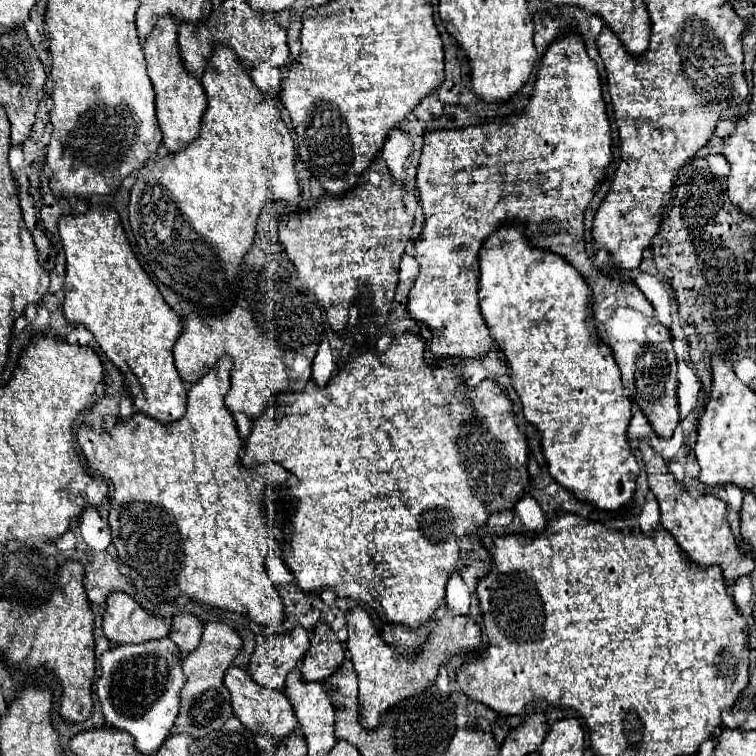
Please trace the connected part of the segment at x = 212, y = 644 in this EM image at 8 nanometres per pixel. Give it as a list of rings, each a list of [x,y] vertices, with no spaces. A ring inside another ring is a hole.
[[[207,622],[201,644],[189,652],[183,660],[183,672],[187,676],[187,684],[181,690],[181,710],[175,720],[171,734],[189,734],[193,738],[203,738],[211,730],[219,730],[225,720],[233,714],[231,696],[223,684],[223,674],[231,666],[233,658],[241,652],[243,640],[239,634],[223,622]]]

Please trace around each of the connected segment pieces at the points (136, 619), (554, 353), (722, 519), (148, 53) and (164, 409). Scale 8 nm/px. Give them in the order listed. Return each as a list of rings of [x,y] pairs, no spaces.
[[[113,592],[103,614],[103,632],[113,644],[139,644],[169,634],[169,622],[143,610],[129,594]]]
[[[521,222],[499,226],[479,252],[479,304],[495,338],[497,350],[507,354],[511,384],[521,398],[523,414],[541,432],[541,448],[549,474],[579,500],[603,510],[619,510],[635,494],[639,464],[627,444],[631,400],[623,392],[619,366],[609,346],[597,336],[591,288],[585,278],[559,254],[529,244]]]
[[[641,442],[639,450],[645,462],[649,488],[653,490],[661,506],[661,526],[677,540],[677,544],[691,556],[691,560],[699,566],[721,566],[727,582],[735,582],[737,578],[751,574],[755,568],[755,558],[753,554],[745,554],[739,550],[739,544],[735,542],[735,536],[725,516],[727,504],[713,494],[701,494],[697,498],[691,496],[669,472],[667,460],[663,460],[649,444]]]
[[[165,14],[157,20],[151,34],[143,44],[147,72],[155,88],[155,104],[157,104],[157,120],[163,132],[163,142],[169,152],[177,152],[187,146],[193,138],[197,138],[201,128],[201,116],[207,108],[207,96],[197,76],[187,72],[181,62],[181,52],[177,44],[177,20],[171,14]]]
[[[89,204],[89,212],[79,216],[61,216],[59,236],[67,254],[67,276],[65,276],[65,302],[63,312],[71,324],[83,324],[93,332],[97,344],[107,354],[107,358],[121,370],[129,392],[135,398],[135,410],[149,414],[159,422],[179,420],[185,414],[187,390],[173,364],[173,344],[181,334],[181,320],[163,300],[159,288],[147,276],[137,256],[133,254],[127,236],[121,228],[119,216],[113,206]]]

